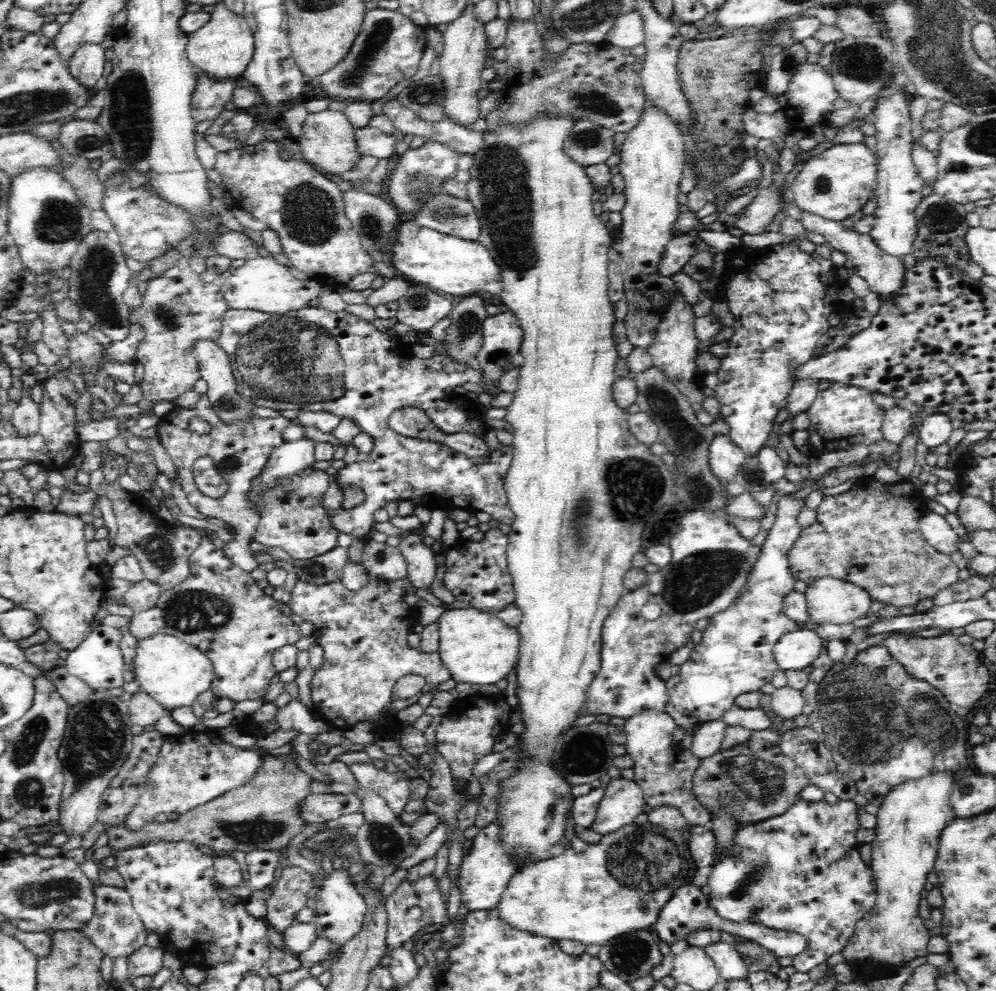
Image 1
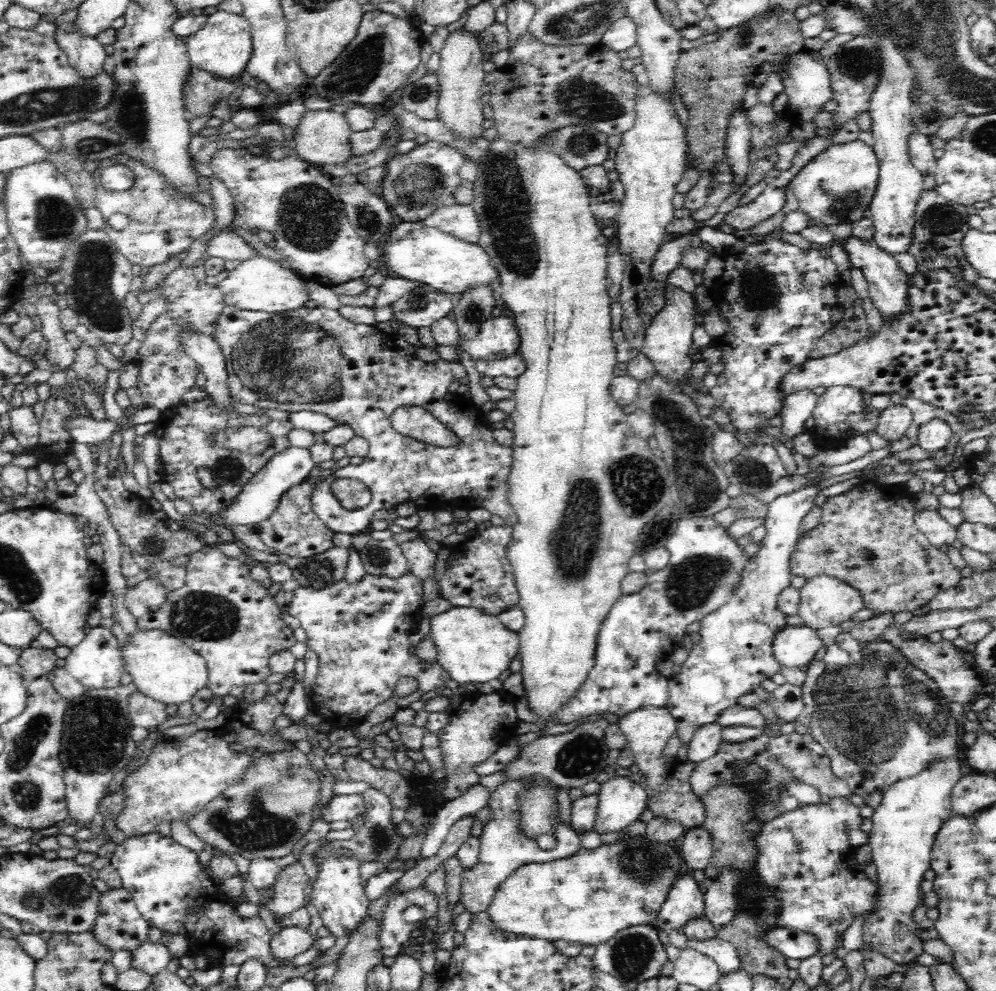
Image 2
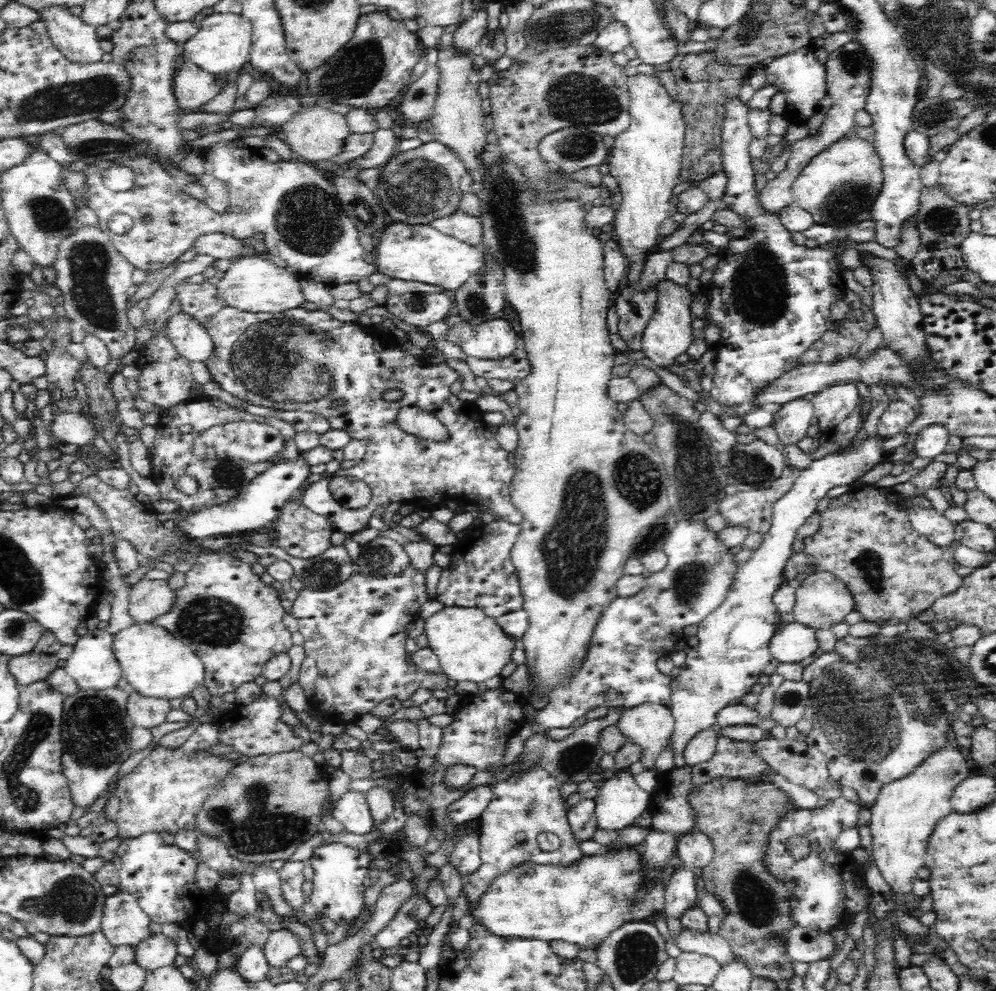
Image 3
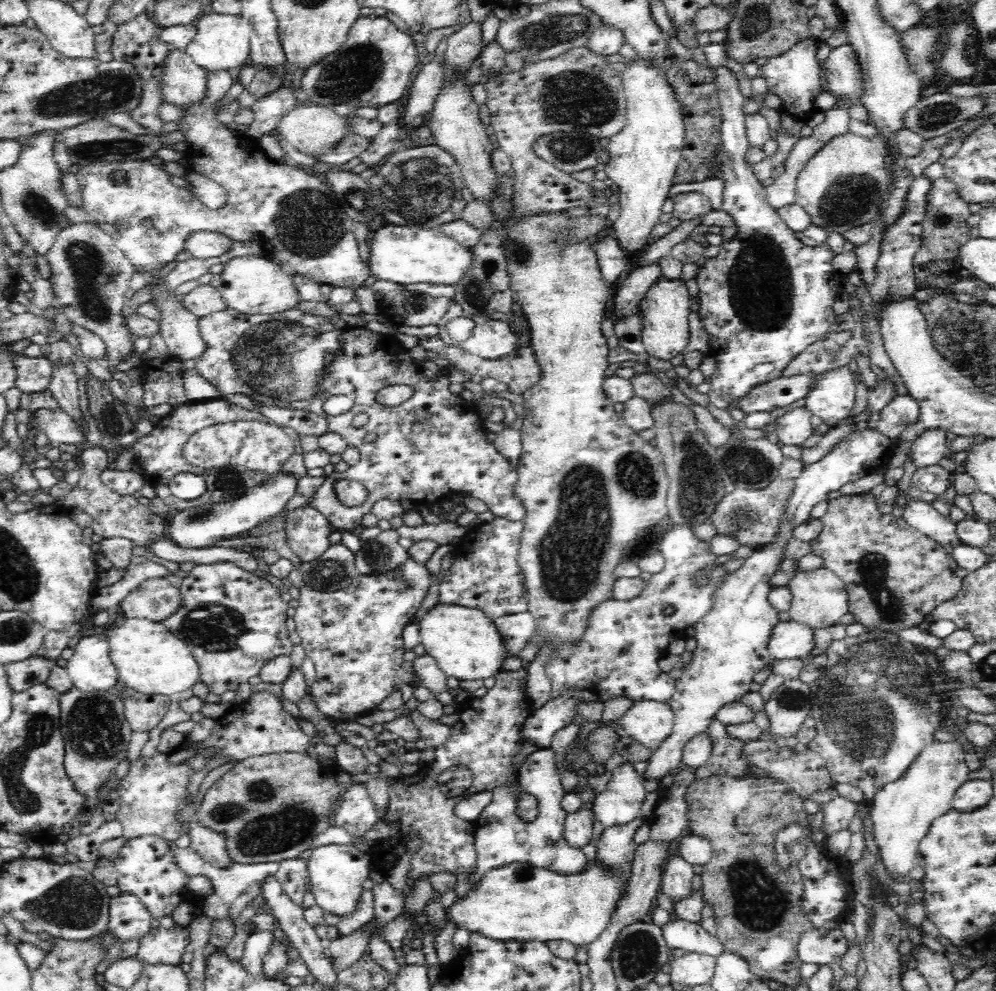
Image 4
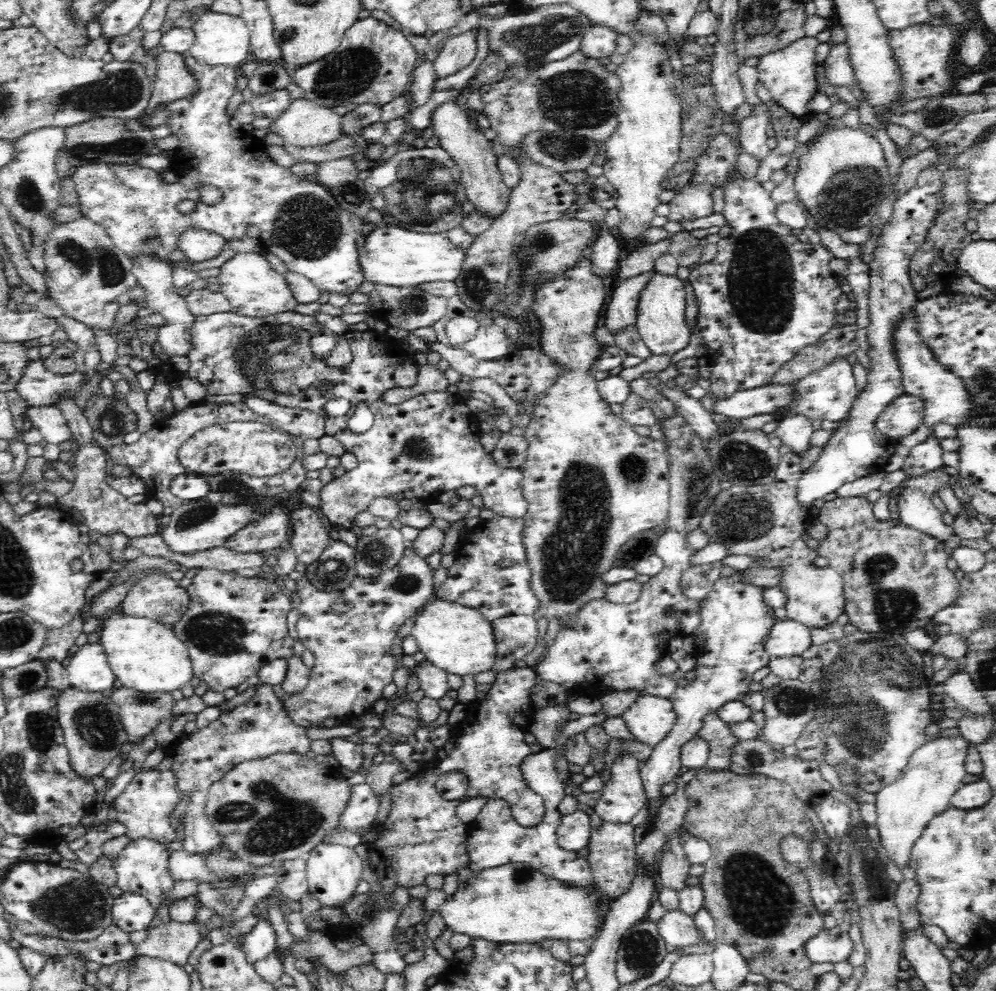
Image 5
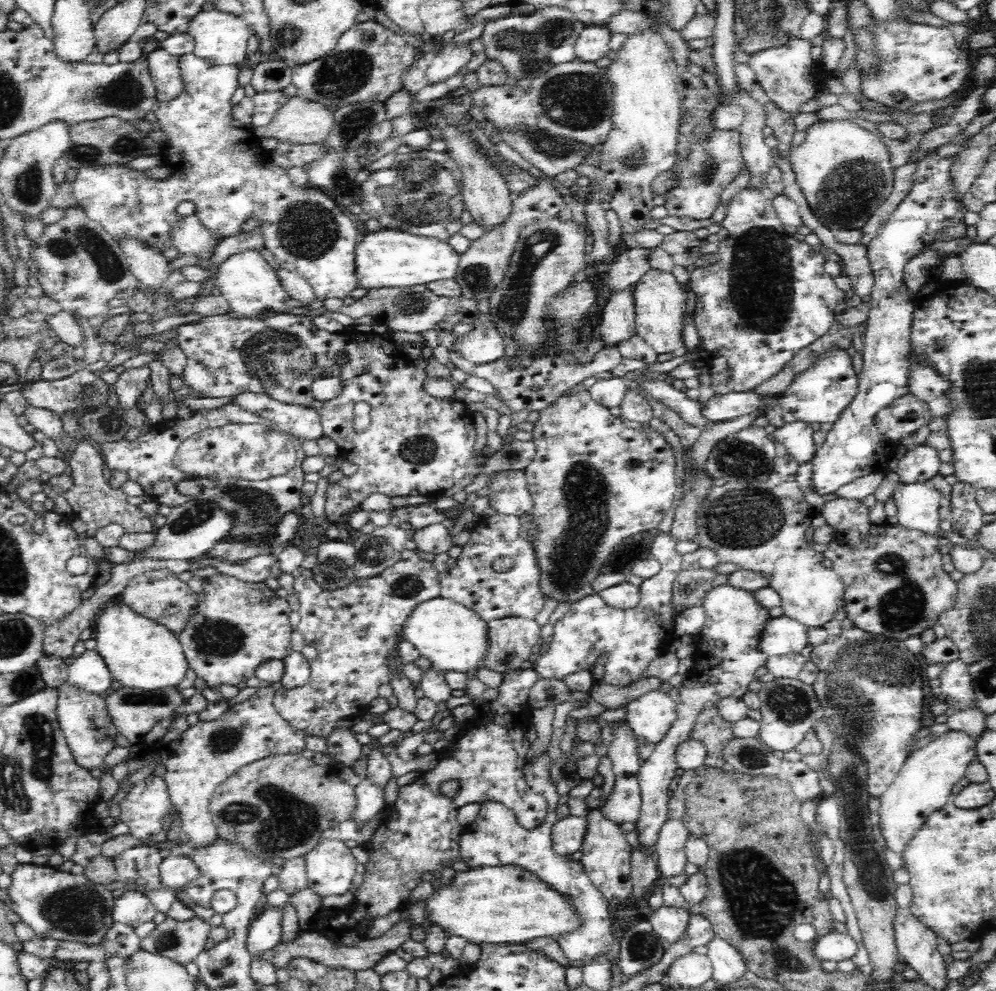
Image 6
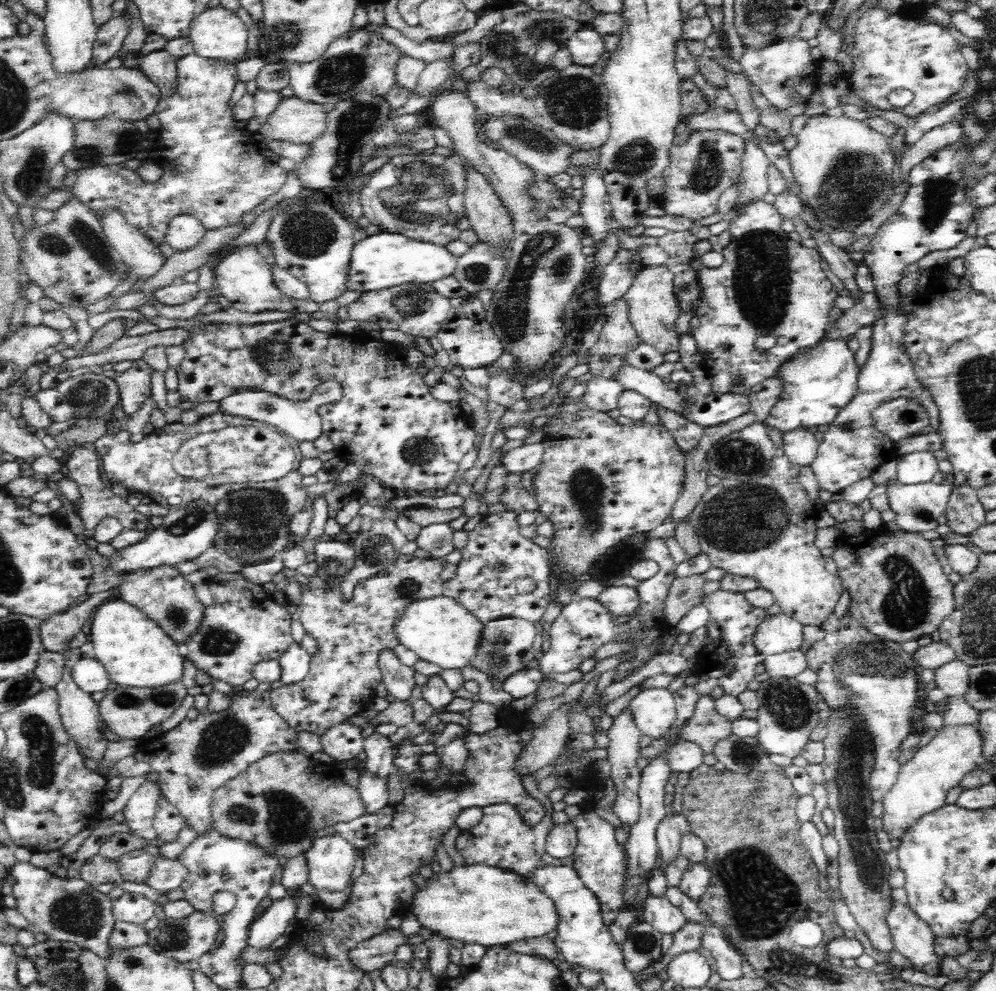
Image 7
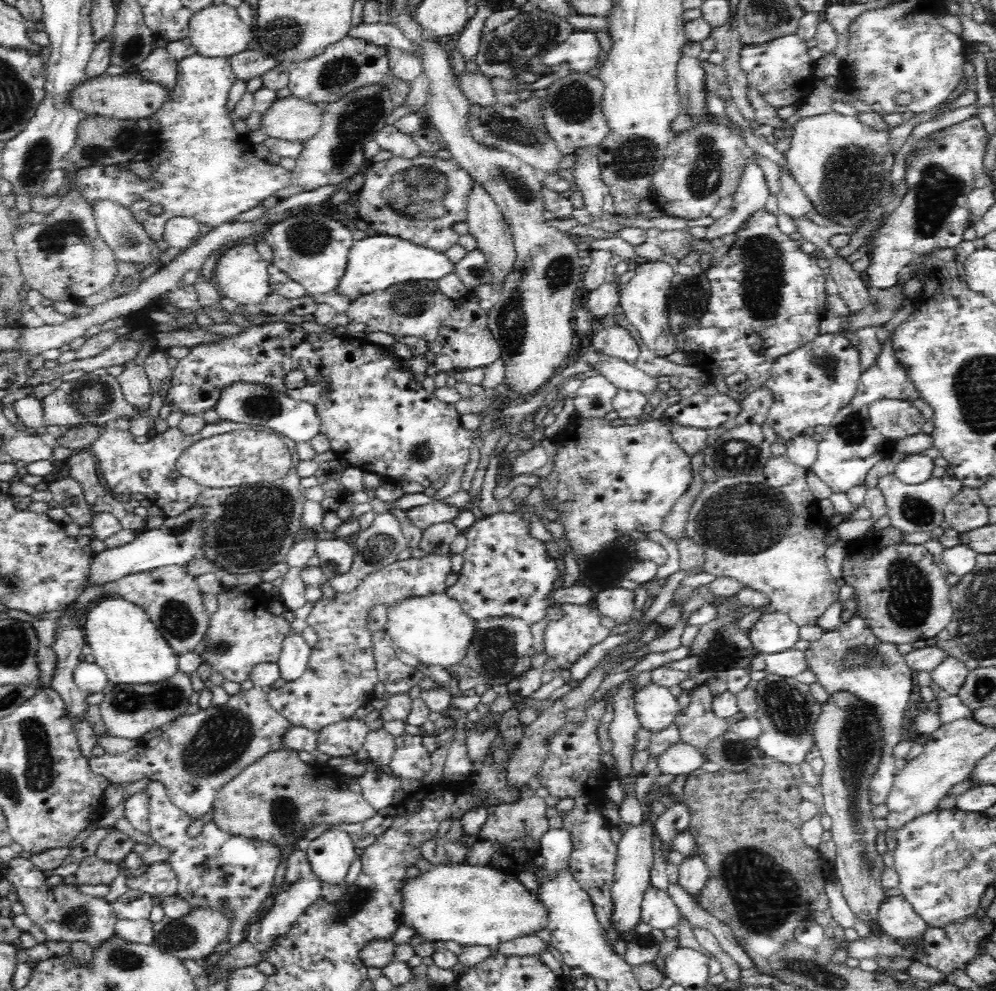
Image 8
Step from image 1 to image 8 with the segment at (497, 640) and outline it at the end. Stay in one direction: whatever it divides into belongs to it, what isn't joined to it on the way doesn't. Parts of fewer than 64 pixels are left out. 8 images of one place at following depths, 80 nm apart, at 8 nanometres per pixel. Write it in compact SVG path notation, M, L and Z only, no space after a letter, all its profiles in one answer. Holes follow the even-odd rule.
M446 593L413 595L398 599L387 610L384 630L390 635L396 648L416 657L420 663L438 664L443 668L458 666L470 648L476 630L474 619L464 612L461 604Z

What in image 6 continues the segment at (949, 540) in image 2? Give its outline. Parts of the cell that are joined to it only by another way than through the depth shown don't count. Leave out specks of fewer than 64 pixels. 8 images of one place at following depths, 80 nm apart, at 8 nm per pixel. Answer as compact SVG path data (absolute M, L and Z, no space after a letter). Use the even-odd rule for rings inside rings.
M930 482L901 483L896 486L892 498L898 507L900 525L908 530L940 536L940 502L944 498Z

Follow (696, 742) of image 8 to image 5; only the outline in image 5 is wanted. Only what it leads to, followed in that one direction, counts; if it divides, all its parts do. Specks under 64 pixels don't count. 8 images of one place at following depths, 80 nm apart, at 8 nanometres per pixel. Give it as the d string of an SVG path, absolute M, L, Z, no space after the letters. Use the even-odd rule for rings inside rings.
M716 711L705 716L696 736L702 737L709 746L709 756L705 768L728 771L732 746L739 740L731 733L729 724L720 720Z

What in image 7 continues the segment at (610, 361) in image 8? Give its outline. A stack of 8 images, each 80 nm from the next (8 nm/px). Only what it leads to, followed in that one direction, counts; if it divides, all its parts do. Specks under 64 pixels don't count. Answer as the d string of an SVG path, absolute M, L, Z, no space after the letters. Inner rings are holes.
M627 361L614 379L622 385L624 390L638 391L638 394L668 410L680 414L686 408L685 396L680 395L676 389L668 388L667 379L658 377L650 371L634 368L627 364Z

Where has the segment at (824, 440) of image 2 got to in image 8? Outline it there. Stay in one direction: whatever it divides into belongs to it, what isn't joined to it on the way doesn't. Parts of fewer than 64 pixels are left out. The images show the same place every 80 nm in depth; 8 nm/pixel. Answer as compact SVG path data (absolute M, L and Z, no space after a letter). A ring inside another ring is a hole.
M820 334L776 358L764 384L774 395L774 404L766 420L774 428L774 433L788 441L803 434L807 428L832 426L834 415L855 396L864 371L854 343L849 335Z

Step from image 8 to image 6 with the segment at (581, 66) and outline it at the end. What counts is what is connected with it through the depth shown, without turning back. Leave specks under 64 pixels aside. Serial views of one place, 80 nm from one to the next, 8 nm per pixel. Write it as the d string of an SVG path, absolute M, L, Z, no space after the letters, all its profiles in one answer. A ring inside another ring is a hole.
M588 25L578 36L574 45L576 57L583 61L596 62L610 52L610 40L614 31L605 26Z

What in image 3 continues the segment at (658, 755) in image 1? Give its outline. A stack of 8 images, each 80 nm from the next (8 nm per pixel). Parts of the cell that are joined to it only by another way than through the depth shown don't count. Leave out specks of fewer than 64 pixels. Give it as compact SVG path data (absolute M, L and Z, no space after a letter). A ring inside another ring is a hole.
M664 704L632 706L617 723L622 734L643 750L639 761L645 770L654 770L654 762L668 744L674 726L672 712ZM688 764L684 768L672 770L666 777L662 777L652 792L651 803L648 810L652 815L652 828L660 833L674 833L676 836L693 830L696 817L693 816L692 805L688 802L688 794L692 790L690 768Z

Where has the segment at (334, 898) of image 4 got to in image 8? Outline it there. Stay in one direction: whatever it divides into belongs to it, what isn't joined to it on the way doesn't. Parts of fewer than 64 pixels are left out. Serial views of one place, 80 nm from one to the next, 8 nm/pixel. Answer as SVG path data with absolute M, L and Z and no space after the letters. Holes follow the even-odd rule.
M329 827L320 836L310 841L307 857L312 872L320 882L340 884L344 882L348 868L357 854L350 835L345 830Z

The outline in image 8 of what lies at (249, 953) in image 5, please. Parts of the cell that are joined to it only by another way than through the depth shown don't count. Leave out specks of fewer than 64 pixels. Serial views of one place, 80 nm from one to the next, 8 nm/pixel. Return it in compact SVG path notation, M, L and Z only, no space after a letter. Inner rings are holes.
M310 874L308 878L300 878L287 885L274 896L274 904L264 918L246 928L245 940L252 945L272 943L289 932L306 908L321 898L321 883L315 874Z

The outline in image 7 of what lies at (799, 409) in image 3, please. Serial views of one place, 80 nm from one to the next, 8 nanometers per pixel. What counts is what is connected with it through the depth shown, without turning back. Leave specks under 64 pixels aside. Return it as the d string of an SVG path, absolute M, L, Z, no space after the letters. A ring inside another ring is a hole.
M808 429L782 434L785 456L798 467L807 467L816 459L819 443Z

